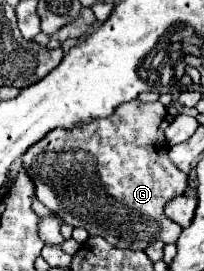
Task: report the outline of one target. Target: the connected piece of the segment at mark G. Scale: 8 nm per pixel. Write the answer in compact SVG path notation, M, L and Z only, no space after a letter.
M133 100L129 104L119 106L117 112L109 118L91 120L89 124L83 124L81 128L73 130L51 130L43 140L39 140L39 144L33 144L23 156L23 166L35 184L35 196L63 222L71 224L73 228L83 226L89 234L103 236L109 244L117 248L145 250L155 240L175 244L181 234L181 228L165 216L163 206L173 196L185 192L187 174L179 172L167 156L169 144L159 128L165 116L167 110L161 102Z

